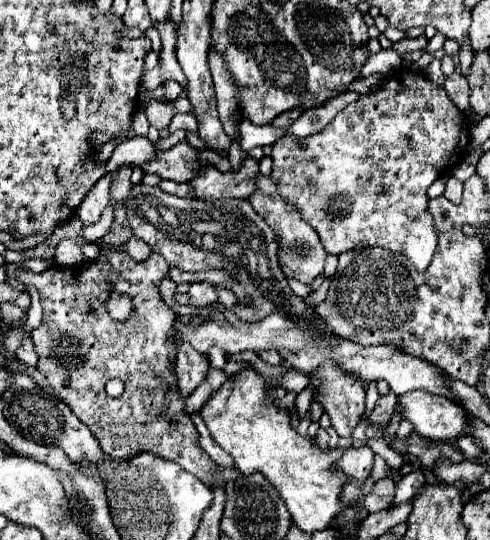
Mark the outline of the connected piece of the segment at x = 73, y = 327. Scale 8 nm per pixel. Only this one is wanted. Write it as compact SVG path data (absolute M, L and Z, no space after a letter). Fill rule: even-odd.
M114 209L114 223L108 229L108 233L102 237L100 243L100 257L96 261L88 261L88 265L80 267L80 273L76 269L54 265L42 273L32 273L26 267L16 269L18 279L26 285L32 285L38 289L44 317L42 325L32 331L32 341L38 351L38 371L48 379L56 395L72 409L72 413L92 431L92 435L98 439L102 451L116 459L124 461L128 457L136 457L136 453L152 453L156 457L162 457L166 461L178 463L182 469L194 473L204 485L220 485L224 487L228 481L236 481L238 473L236 469L224 469L216 465L198 445L198 431L190 419L188 413L184 413L184 397L180 395L176 387L176 375L170 373L168 365L176 359L176 347L174 343L166 343L166 335L172 329L176 315L170 311L170 307L162 301L158 287L162 279L168 273L168 265L162 255L152 253L146 261L138 263L134 261L126 251L124 245L132 235L130 223L126 219L126 209ZM110 275L118 275L114 283L108 283ZM110 291L120 291L124 295L130 295L134 299L134 315L128 319L128 323L116 323L110 319L110 315L104 309L104 301L108 299ZM108 379L122 379L124 381L124 393L120 397L108 397L104 391L104 385Z

